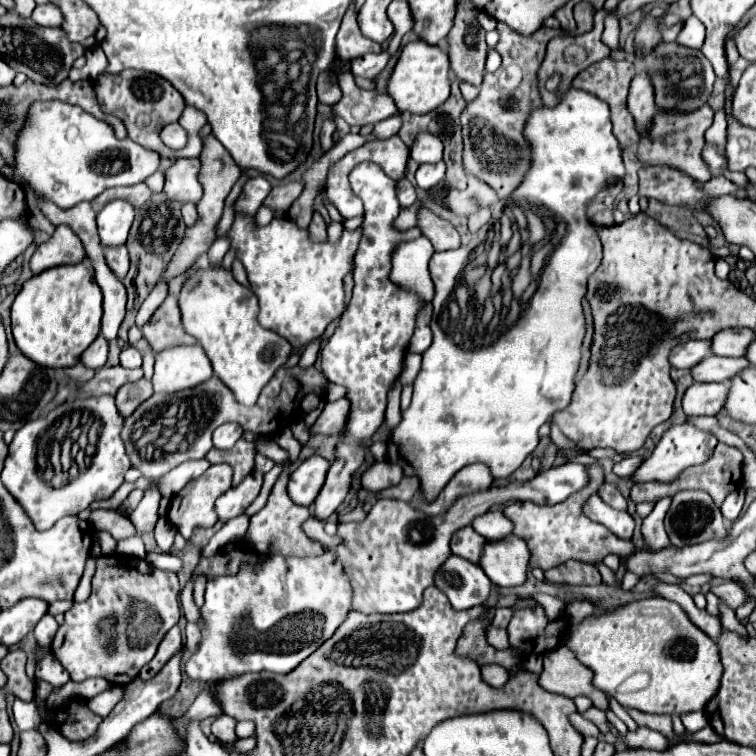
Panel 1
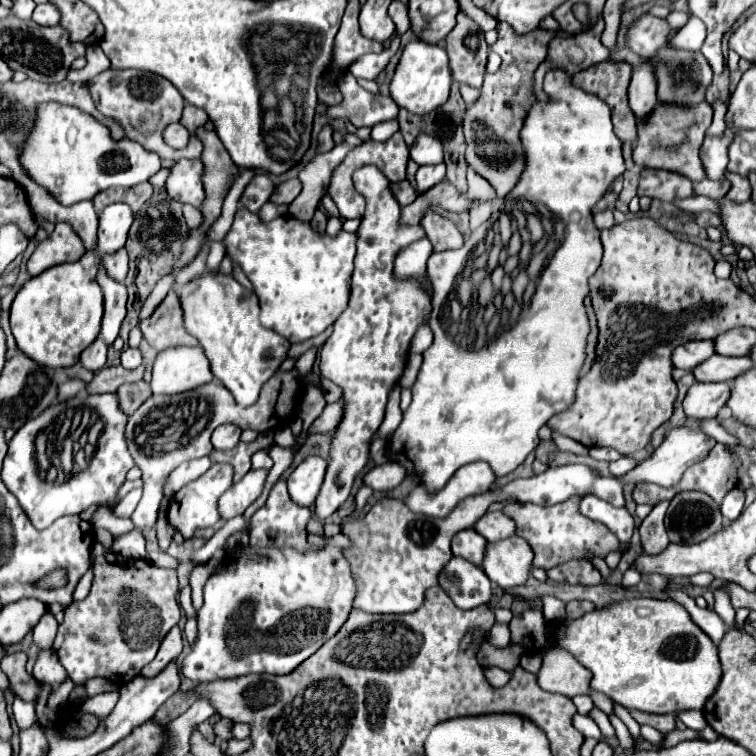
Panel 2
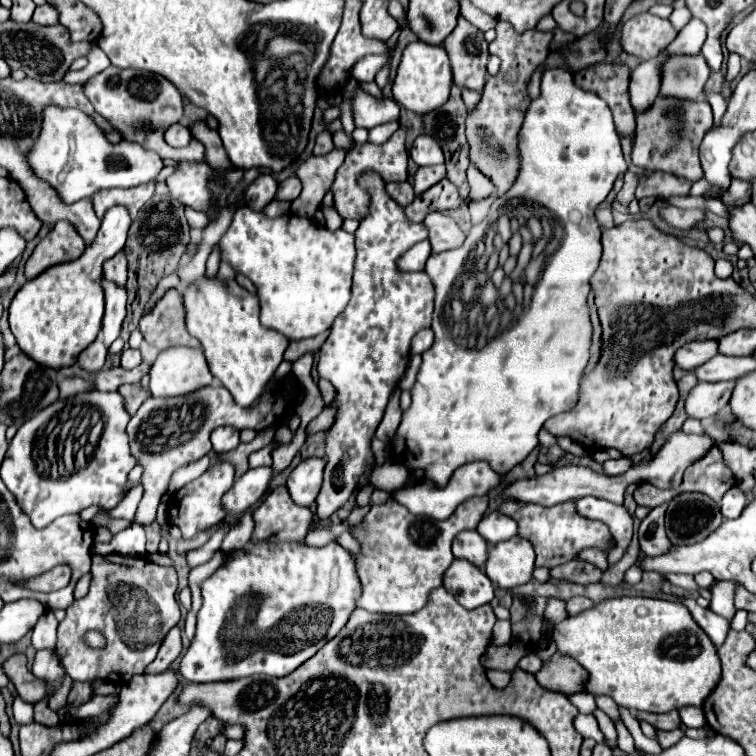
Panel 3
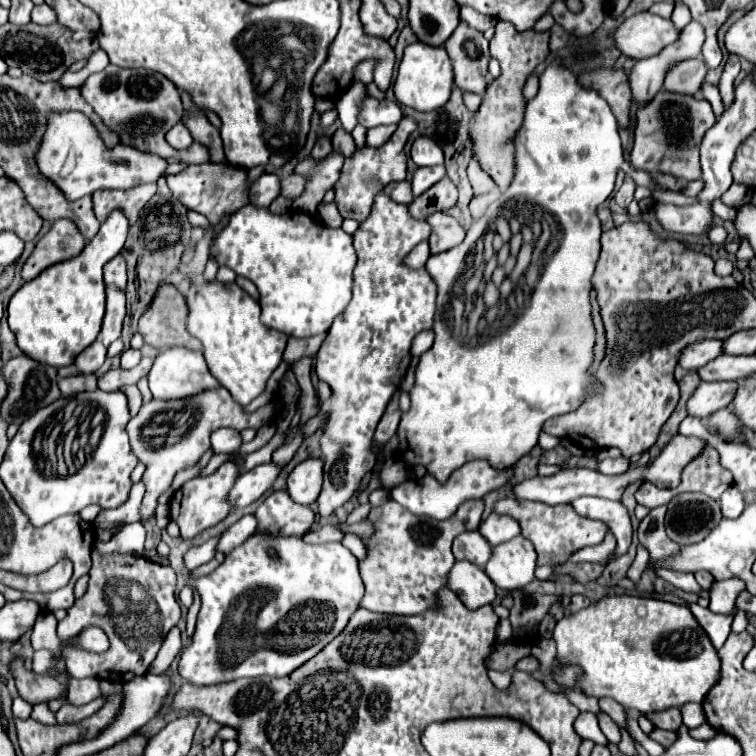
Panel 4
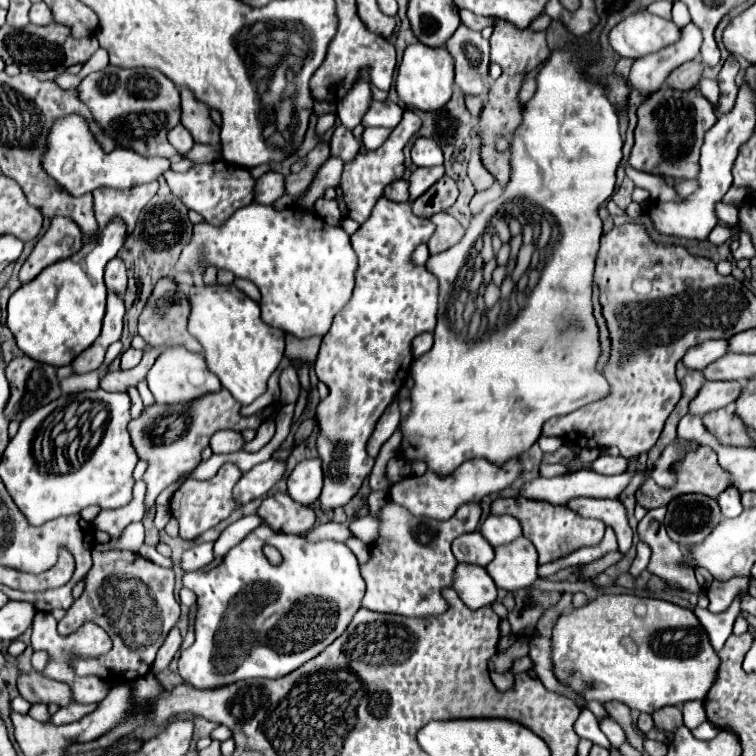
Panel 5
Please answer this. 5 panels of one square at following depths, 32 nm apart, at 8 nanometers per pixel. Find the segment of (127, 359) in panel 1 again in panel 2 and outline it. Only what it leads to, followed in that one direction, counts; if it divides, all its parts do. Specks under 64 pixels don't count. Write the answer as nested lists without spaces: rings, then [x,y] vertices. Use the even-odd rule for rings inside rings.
[[[124,348],[120,360],[122,360],[122,366],[128,368],[128,370],[138,368],[142,364],[142,356],[140,356],[140,350],[138,348]]]

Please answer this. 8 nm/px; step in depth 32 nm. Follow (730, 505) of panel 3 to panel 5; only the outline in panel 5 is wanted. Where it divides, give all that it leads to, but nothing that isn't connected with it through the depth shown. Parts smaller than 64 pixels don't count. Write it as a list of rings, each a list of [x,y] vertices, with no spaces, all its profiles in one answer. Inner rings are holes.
[[[726,488],[718,498],[720,510],[726,518],[736,518],[742,512],[742,504],[740,504],[740,492],[736,488]]]

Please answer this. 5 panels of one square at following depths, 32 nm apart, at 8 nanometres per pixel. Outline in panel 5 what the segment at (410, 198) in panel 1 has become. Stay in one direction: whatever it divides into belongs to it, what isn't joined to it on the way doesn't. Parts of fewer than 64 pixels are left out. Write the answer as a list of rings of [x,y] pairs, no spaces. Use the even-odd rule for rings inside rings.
[[[394,180],[384,188],[384,198],[394,202],[408,202],[408,182],[406,180]]]

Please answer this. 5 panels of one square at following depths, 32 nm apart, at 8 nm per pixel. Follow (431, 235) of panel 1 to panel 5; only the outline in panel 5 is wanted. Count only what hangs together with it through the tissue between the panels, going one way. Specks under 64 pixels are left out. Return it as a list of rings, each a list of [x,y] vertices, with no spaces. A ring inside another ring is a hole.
[[[446,212],[434,214],[430,220],[436,224],[436,232],[428,240],[430,254],[438,254],[438,252],[444,252],[444,250],[452,248],[464,236],[462,224],[456,218],[452,218],[450,214],[446,214]]]

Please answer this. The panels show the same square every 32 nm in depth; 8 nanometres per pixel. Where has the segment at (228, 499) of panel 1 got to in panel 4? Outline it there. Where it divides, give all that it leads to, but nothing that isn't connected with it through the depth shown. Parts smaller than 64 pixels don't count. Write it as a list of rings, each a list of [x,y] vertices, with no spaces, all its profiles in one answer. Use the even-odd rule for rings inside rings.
[[[266,462],[266,464],[260,464],[256,468],[244,472],[232,488],[232,494],[230,494],[232,506],[242,508],[242,506],[248,506],[254,500],[262,498],[272,488],[272,484],[280,476],[280,472],[282,472],[282,466],[278,466],[274,462]]]

